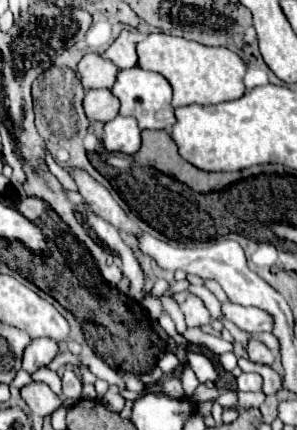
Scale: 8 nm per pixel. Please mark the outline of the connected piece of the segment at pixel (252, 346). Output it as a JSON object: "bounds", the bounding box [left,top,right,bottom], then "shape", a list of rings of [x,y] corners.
{"bounds":[248,337,274,365],"shape":[[[250,337],[248,341],[248,359],[260,365],[272,365],[274,363],[274,353],[256,337]]]}

